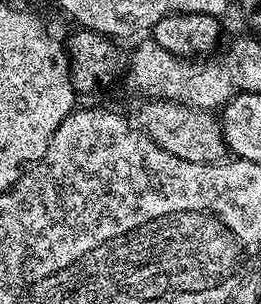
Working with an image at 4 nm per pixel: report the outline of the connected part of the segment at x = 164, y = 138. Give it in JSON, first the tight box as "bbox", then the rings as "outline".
{"bbox":[137,98,227,163],"outline":[[[163,98],[145,99],[143,103],[138,110],[137,125],[165,151],[192,163],[220,162],[227,157],[222,124],[213,111]]]}

